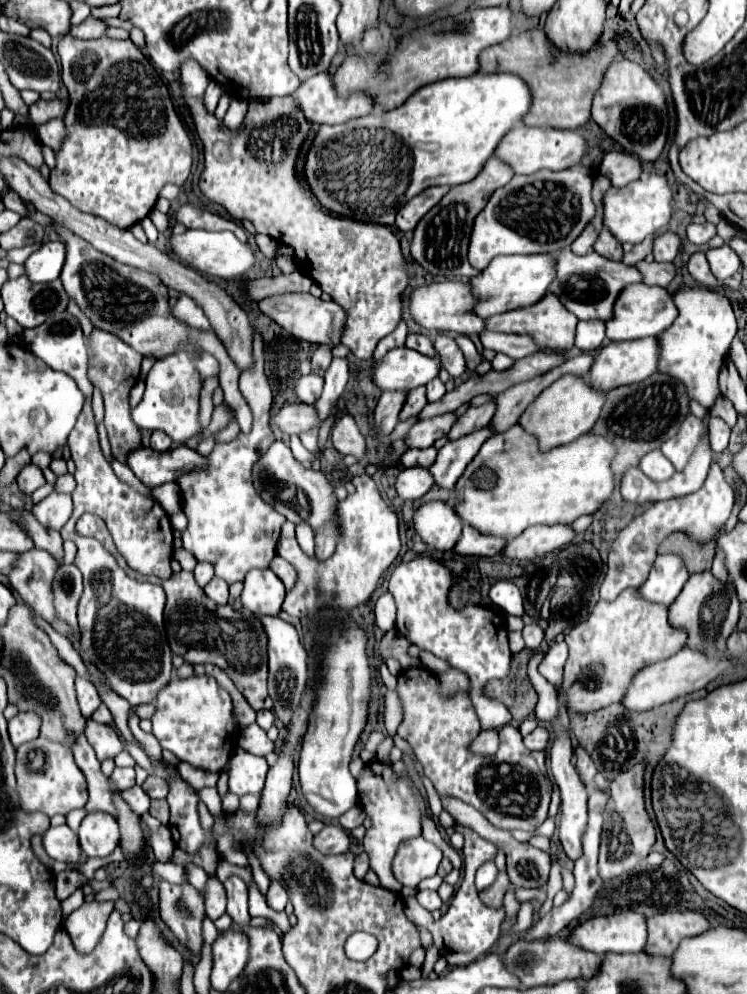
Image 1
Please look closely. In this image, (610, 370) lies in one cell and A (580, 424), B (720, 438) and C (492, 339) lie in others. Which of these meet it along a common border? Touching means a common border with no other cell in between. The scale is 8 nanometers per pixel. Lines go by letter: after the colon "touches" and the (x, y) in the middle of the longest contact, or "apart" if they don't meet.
A: touches (594, 387)
B: apart
C: apart

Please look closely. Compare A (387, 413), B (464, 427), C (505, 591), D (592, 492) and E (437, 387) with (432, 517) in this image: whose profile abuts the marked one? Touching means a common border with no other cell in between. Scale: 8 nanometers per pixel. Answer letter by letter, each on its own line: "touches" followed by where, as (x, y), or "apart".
A: apart
B: apart
C: apart
D: touches (456, 513)
E: apart

